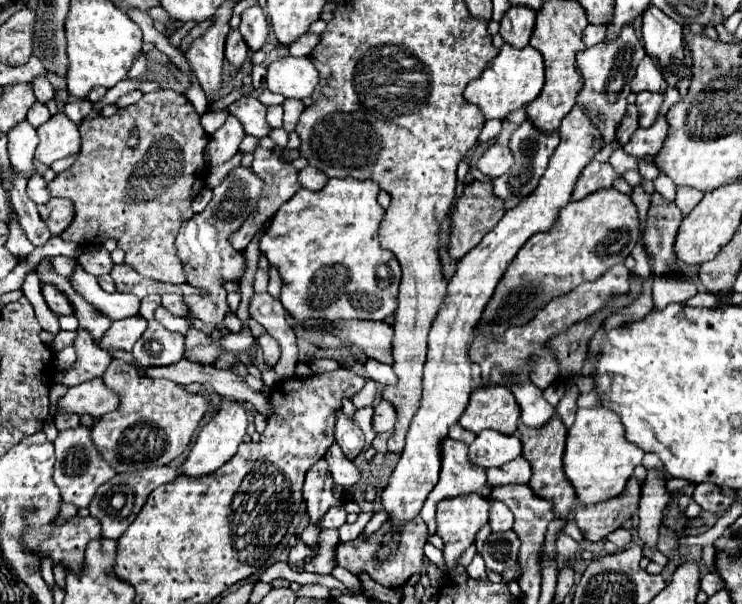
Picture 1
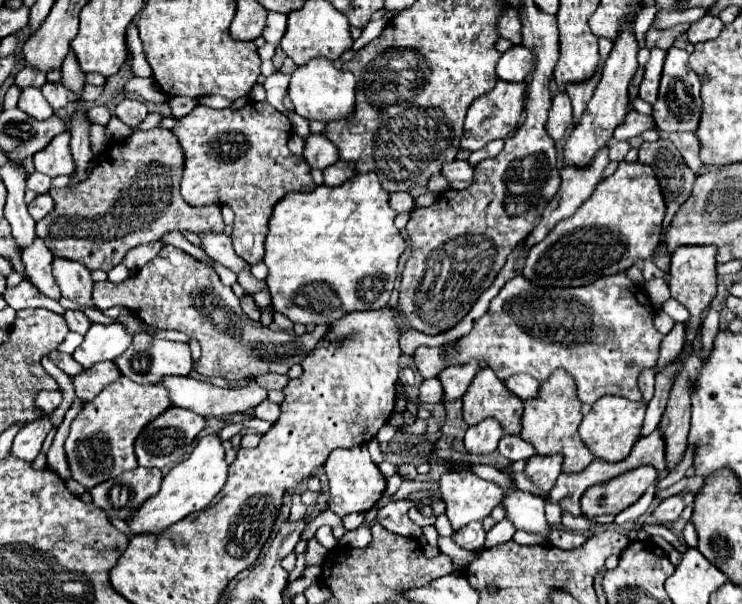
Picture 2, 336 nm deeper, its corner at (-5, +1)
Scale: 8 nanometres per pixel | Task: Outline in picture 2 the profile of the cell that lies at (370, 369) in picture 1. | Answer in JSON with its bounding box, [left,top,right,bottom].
[419,379,441,403]

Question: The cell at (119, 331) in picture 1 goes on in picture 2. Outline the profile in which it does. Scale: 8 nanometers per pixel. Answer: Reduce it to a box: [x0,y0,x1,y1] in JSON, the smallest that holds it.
[73,323,133,369]

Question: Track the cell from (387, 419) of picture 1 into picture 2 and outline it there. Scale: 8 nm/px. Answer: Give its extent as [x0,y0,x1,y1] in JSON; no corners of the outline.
[439,361,479,403]

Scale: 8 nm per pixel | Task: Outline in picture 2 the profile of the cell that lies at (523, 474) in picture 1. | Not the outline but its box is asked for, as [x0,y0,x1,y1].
[523,455,563,491]

